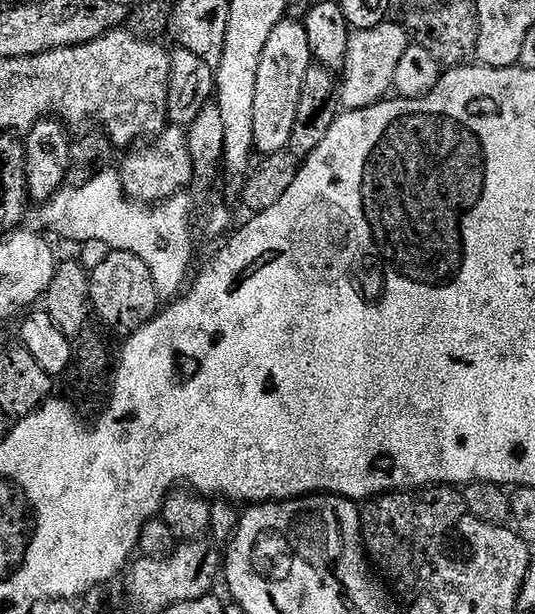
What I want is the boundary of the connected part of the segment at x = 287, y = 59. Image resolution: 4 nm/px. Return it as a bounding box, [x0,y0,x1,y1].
[252,16,312,155]

